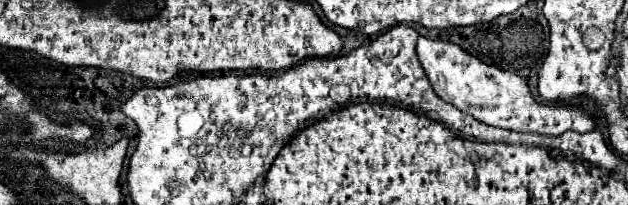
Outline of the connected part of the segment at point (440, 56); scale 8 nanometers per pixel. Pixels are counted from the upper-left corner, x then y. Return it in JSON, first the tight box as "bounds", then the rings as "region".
{"bounds":[416,37,596,137],"region":[[[420,37],[416,45],[416,53],[436,95],[486,125],[508,129],[508,131],[554,135],[554,137],[566,131],[588,133],[596,125],[594,119],[578,107],[536,103],[530,95],[526,81],[520,75],[486,65],[478,57],[464,51],[460,45]]]}

